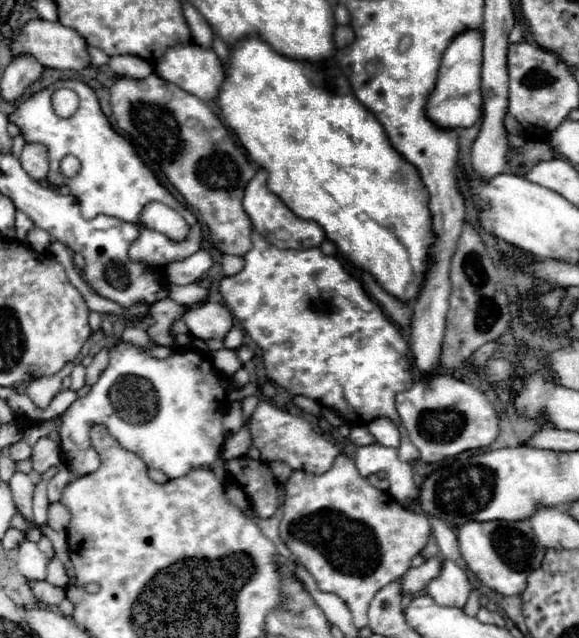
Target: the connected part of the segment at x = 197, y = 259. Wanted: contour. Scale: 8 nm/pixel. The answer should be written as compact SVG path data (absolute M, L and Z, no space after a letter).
M201 249L183 261L169 263L165 269L165 275L173 285L189 285L189 283L195 283L199 277L203 277L211 265L213 265L211 253Z

